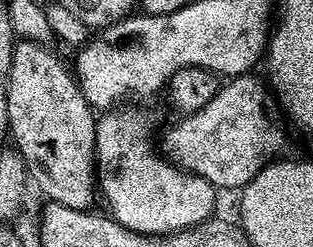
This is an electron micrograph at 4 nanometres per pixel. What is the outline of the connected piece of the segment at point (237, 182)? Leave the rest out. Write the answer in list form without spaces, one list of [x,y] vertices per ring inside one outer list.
[[[250,74],[228,79],[202,110],[182,117],[182,121],[171,127],[162,140],[160,137],[162,157],[205,178],[218,190],[234,192],[248,185],[266,165],[284,157],[287,134],[271,116],[271,98],[266,85],[255,77]]]

